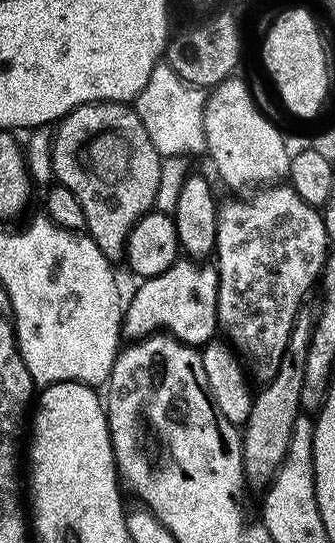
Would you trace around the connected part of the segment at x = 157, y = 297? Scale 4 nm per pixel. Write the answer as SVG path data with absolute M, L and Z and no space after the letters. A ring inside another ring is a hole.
M181 257L171 269L138 284L137 292L130 299L128 296L123 307L121 334L126 340L168 333L181 343L200 348L218 334L217 268L212 262Z

